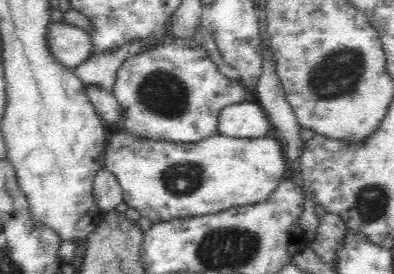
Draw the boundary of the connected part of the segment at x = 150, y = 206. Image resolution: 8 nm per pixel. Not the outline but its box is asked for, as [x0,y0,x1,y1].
[105,130,286,223]

